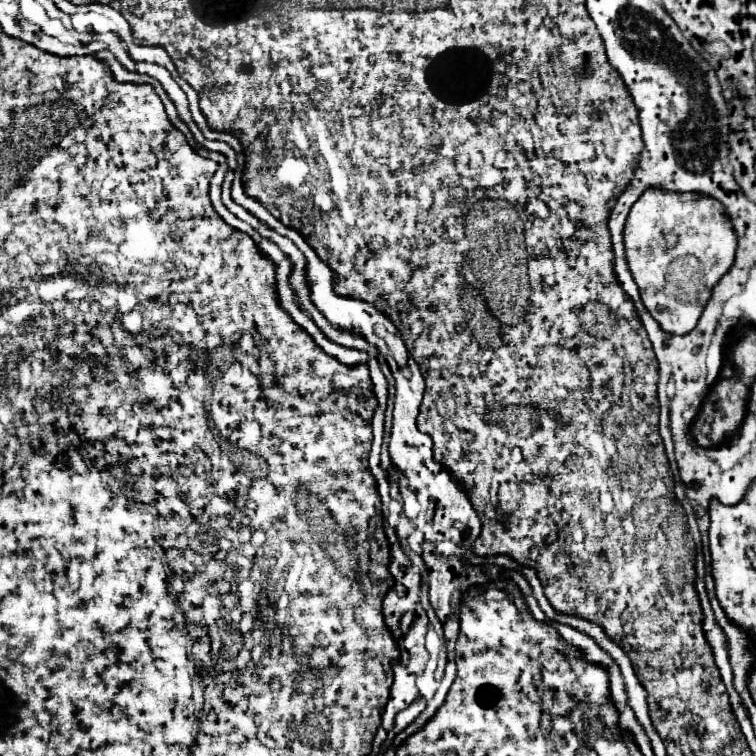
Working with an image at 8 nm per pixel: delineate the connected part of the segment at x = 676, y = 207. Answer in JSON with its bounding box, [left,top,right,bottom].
[624,188,736,334]

